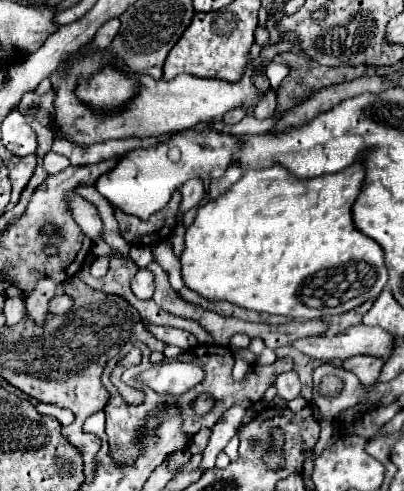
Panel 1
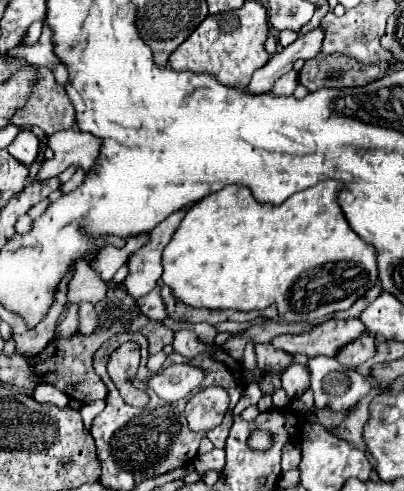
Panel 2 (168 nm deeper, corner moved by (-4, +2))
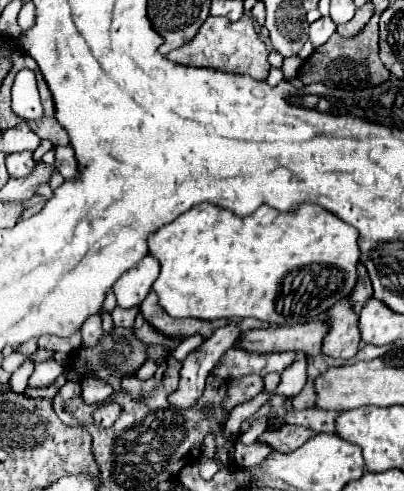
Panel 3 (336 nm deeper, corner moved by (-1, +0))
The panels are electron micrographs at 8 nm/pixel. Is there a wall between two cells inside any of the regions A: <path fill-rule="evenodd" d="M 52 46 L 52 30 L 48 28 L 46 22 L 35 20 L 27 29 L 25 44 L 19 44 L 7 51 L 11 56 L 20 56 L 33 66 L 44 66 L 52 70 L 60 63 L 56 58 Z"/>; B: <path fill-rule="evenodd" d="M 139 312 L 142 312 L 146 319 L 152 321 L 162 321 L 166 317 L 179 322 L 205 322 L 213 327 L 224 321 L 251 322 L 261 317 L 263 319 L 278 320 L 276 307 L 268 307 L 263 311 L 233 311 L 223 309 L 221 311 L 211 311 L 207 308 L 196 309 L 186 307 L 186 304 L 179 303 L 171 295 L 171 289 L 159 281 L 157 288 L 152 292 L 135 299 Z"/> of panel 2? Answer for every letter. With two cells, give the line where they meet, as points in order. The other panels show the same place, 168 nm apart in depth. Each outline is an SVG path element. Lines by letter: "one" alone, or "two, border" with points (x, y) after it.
A: two, border (45, 22), (41, 26), (41, 33), (37, 39), (33, 43), (24, 44)
B: two, border (163, 285), (158, 290), (158, 296), (161, 299), (163, 310), (167, 316)

